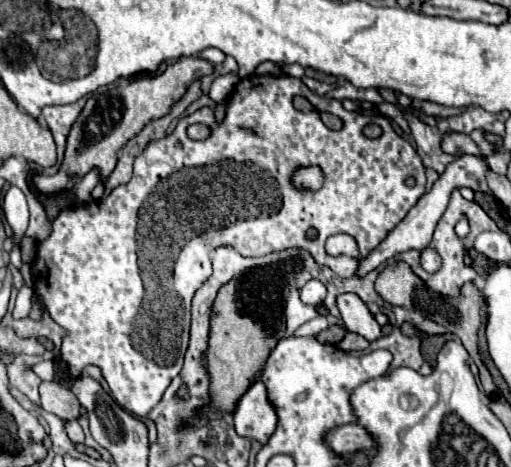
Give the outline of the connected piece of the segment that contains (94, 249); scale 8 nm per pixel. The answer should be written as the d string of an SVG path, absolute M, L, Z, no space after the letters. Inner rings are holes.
M250 74L246 78L242 78L236 86L234 86L234 96L230 98L228 106L226 106L226 116L222 122L216 120L214 116L214 110L204 106L200 110L196 110L194 114L182 118L178 122L178 126L174 128L172 134L168 134L166 138L162 140L154 140L150 142L144 152L136 158L134 162L134 176L128 184L120 184L116 186L106 198L100 198L100 200L92 200L88 204L80 204L76 208L64 208L54 220L52 220L52 232L46 240L42 240L38 246L36 246L36 258L32 262L32 278L34 278L34 292L38 296L38 300L42 302L42 308L48 312L48 316L60 324L66 334L62 338L62 348L60 348L60 360L66 368L66 378L70 380L76 380L84 374L86 366L98 366L102 370L102 376L104 380L108 382L110 386L110 392L112 392L112 398L126 410L130 412L132 416L136 418L144 418L150 414L150 410L162 400L166 388L170 386L170 382L180 374L182 370L182 362L184 362L184 354L186 354L186 348L188 348L188 330L190 330L190 300L194 296L194 292L208 280L210 272L212 272L212 264L210 264L210 252L214 248L220 248L220 246L234 246L234 250L246 258L256 258L256 256L266 256L266 254L272 254L272 252L278 252L278 250L286 250L286 248L302 248L302 250L308 250L310 256L322 264L322 266L328 266L334 274L338 274L340 278L350 278L354 276L356 272L356 262L358 258L332 258L324 244L330 236L334 234L348 234L356 240L356 246L358 246L358 254L368 254L368 250L374 250L376 248L376 242L380 242L380 238L384 238L384 234L388 234L388 230L392 230L392 226L398 226L400 220L404 218L404 214L408 214L408 210L418 202L418 198L424 194L424 184L426 184L426 176L424 176L424 164L420 162L420 156L416 154L416 150L412 148L412 144L408 140L404 140L402 136L398 136L392 128L392 124L388 122L388 118L384 116L364 116L360 112L348 112L338 100L334 98L326 98L326 96L318 96L314 94L302 80L298 78L292 78L292 76L272 76L272 74L266 74L266 76L260 76L260 74ZM294 96L304 96L308 98L316 110L314 112L298 112L294 106L292 106L292 100ZM322 110L328 110L330 114L336 114L340 116L342 120L342 128L340 130L330 130L322 124L318 112ZM188 124L206 124L210 128L210 136L202 142L194 142L188 138L186 134L186 126ZM368 124L378 124L382 126L382 136L380 138L368 138L364 136L364 128ZM302 164L316 164L324 170L324 184L318 192L298 192L296 188L292 188L290 184L290 174L296 166L302 166ZM408 176L414 176L416 178L416 186L414 188L408 188L404 184L404 178ZM314 230L316 232L316 238L314 240L308 240L308 232Z

